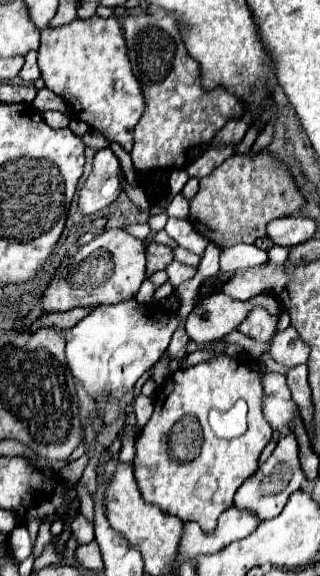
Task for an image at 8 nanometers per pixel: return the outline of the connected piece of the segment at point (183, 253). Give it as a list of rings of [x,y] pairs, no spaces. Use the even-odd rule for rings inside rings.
[[[175,247],[175,259],[185,265],[193,265],[193,267],[197,267],[201,263],[201,255],[195,255],[193,251],[189,251],[185,247]]]

